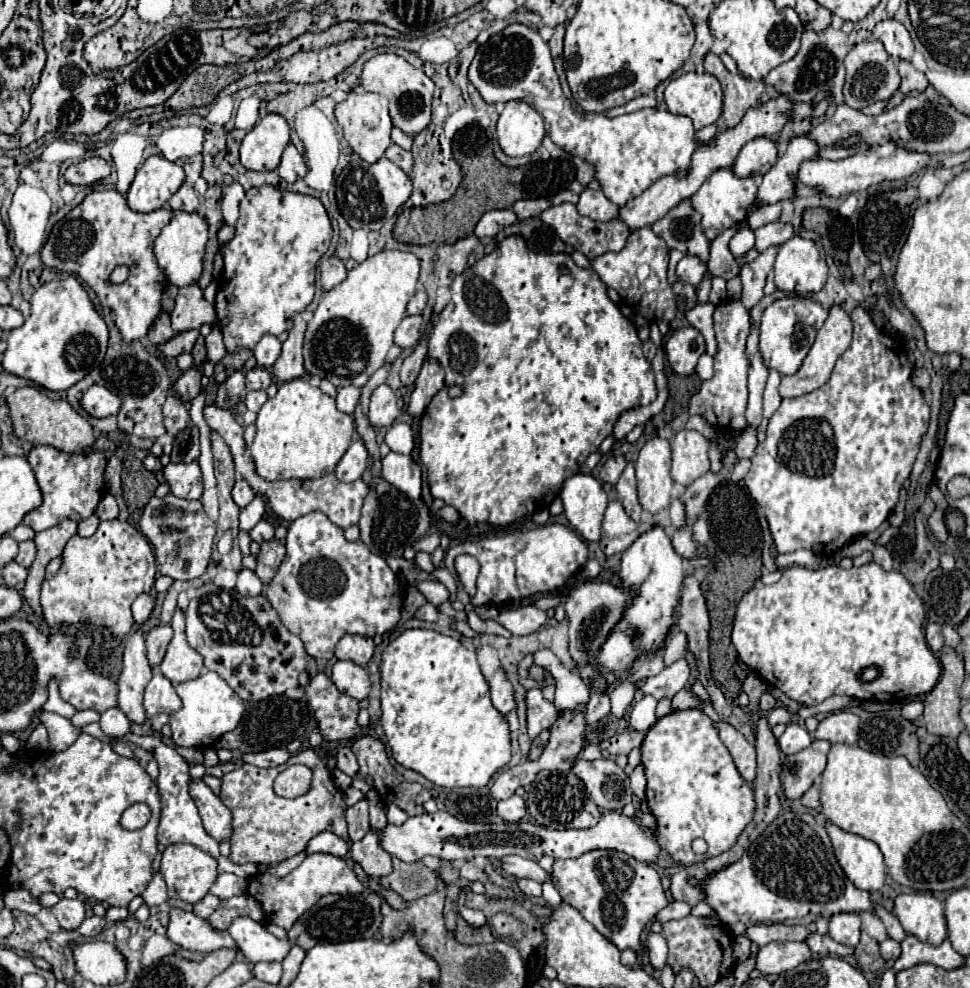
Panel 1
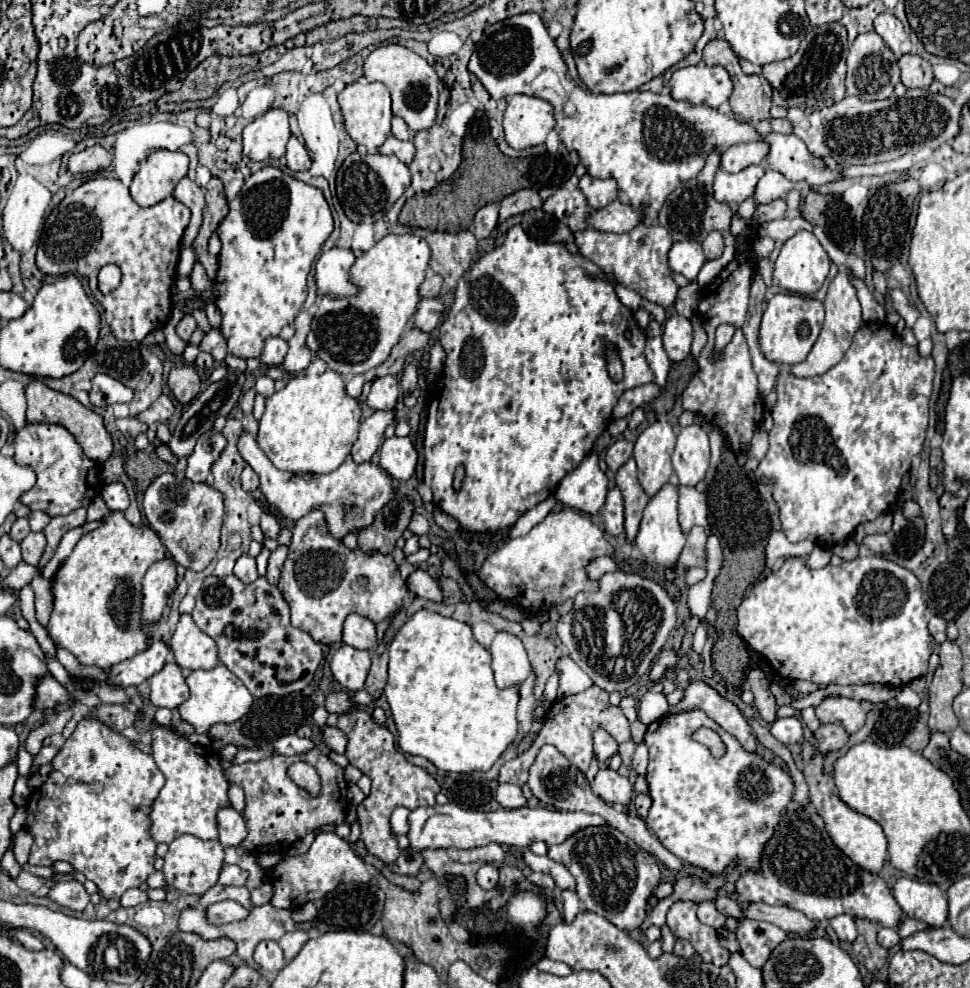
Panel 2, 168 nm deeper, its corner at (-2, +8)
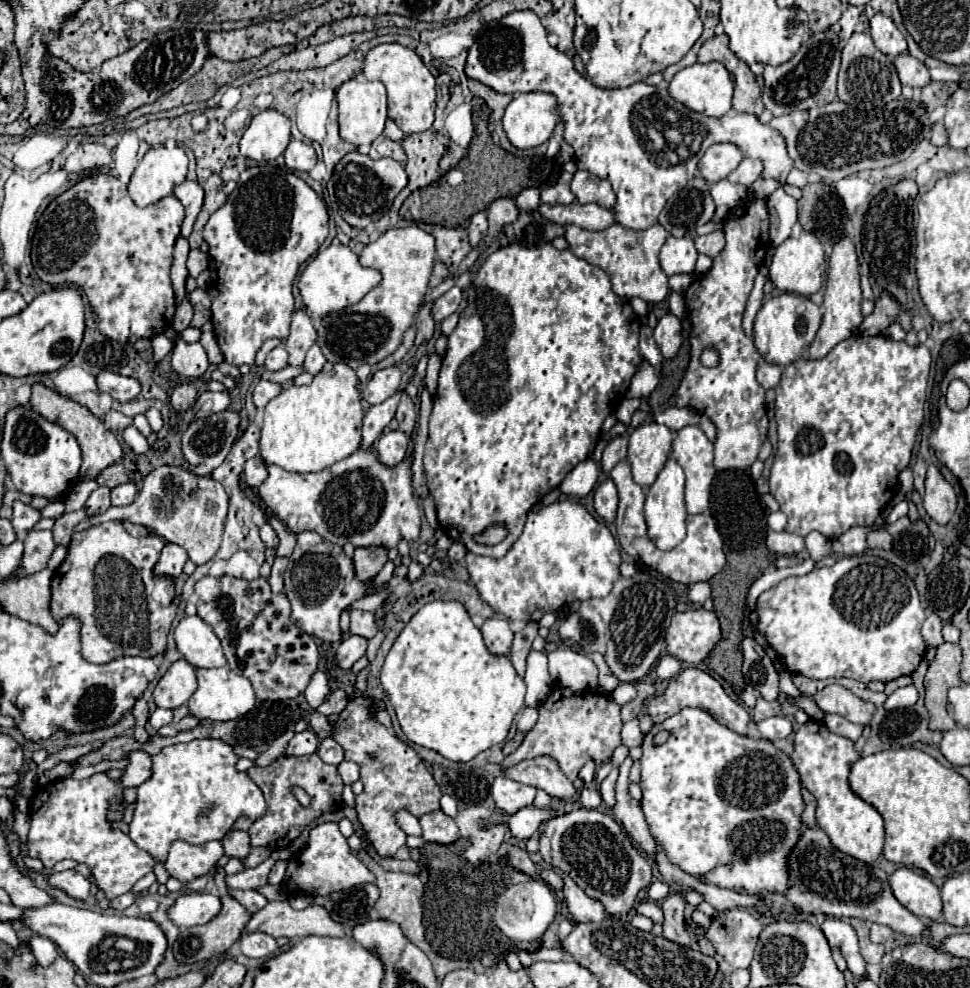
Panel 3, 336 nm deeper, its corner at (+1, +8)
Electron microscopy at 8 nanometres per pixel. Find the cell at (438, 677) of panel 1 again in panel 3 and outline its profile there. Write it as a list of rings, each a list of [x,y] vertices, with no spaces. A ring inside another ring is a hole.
[[[436,600],[424,604],[390,648],[380,672],[380,682],[394,704],[398,722],[406,738],[424,748],[432,748],[448,760],[470,762],[476,754],[506,740],[516,712],[524,706],[526,684],[516,674],[504,654],[492,654],[480,630],[472,624],[466,608],[456,600]]]

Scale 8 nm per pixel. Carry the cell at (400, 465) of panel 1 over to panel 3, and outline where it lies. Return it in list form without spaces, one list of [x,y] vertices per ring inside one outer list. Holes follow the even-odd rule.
[[[390,430],[380,436],[376,450],[378,450],[378,458],[382,464],[394,466],[404,460],[408,452],[408,438],[402,430]]]

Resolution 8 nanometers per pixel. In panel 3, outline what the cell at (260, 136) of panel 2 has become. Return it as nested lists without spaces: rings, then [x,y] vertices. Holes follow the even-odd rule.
[[[278,110],[256,114],[240,140],[242,156],[250,160],[274,160],[290,142],[290,120]]]

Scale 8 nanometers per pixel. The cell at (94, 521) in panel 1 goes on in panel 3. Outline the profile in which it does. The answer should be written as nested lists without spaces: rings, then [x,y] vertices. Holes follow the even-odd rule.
[[[98,486],[86,500],[84,510],[88,516],[98,516],[102,512],[106,512],[112,506],[110,502],[110,488],[108,486]]]

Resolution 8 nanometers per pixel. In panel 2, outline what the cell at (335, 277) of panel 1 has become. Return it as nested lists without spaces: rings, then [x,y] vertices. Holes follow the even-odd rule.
[[[331,248],[323,252],[315,266],[315,280],[317,280],[317,294],[335,294],[335,296],[351,296],[357,290],[349,284],[349,270],[355,262],[351,250]]]

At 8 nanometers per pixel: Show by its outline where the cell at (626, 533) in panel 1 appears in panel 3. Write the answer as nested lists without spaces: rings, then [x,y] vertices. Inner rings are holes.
[[[604,480],[596,486],[594,490],[594,508],[596,512],[606,520],[606,522],[614,522],[616,518],[616,506],[618,506],[618,494],[616,494],[616,486],[612,480]]]

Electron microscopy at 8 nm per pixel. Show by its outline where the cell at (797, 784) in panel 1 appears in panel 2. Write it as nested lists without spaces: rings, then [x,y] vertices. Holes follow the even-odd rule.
[[[823,724],[823,726],[819,726],[817,732],[813,732],[813,736],[809,738],[809,744],[815,746],[821,754],[827,754],[831,750],[843,748],[847,738],[849,736],[847,736],[845,728],[841,728],[841,724]]]

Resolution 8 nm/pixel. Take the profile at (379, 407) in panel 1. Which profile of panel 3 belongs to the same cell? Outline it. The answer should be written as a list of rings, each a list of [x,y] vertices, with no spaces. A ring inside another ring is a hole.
[[[388,366],[384,370],[376,370],[364,388],[364,400],[368,404],[380,404],[390,398],[400,388],[402,372],[398,366]]]

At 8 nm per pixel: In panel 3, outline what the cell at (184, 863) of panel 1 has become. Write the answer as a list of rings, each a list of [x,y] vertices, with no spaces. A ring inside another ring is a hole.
[[[182,840],[174,842],[166,860],[166,870],[172,878],[180,882],[192,882],[198,876],[208,874],[214,864],[222,858],[222,842],[206,842],[200,846],[186,844]]]

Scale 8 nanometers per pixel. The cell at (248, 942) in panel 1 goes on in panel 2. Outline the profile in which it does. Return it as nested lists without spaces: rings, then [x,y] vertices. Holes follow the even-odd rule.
[[[223,900],[223,902],[209,906],[207,916],[209,916],[209,922],[213,922],[213,924],[237,922],[237,920],[245,920],[249,916],[249,908],[241,906],[235,900]]]

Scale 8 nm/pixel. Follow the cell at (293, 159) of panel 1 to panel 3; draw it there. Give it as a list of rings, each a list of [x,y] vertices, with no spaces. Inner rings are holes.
[[[292,140],[284,152],[286,166],[296,172],[310,172],[316,164],[316,152],[312,144],[306,144],[302,140]]]

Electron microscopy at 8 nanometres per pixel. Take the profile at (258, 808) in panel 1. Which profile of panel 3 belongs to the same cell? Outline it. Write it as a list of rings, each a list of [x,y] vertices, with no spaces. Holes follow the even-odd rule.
[[[318,754],[300,756],[300,758],[280,756],[274,764],[266,766],[266,768],[258,768],[258,766],[250,768],[248,774],[258,784],[258,788],[264,792],[264,798],[268,804],[266,814],[262,818],[254,820],[248,834],[252,838],[252,846],[268,846],[272,850],[286,848],[294,838],[300,836],[300,832],[312,820],[316,820],[324,812],[332,812],[334,810],[334,796],[340,796],[340,790],[344,788],[336,766],[322,762]],[[292,786],[300,786],[312,796],[310,808],[302,808],[298,804],[298,800],[292,794]]]

